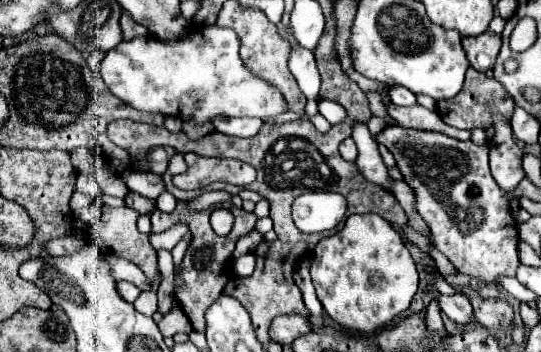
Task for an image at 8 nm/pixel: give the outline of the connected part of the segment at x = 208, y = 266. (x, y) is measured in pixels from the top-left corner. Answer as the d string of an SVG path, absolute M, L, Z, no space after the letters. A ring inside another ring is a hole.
M179 200L177 206L172 213L164 213L159 209L155 209L150 217L152 225L152 233L161 233L169 229L173 225L183 223L189 232L193 234L189 248L185 252L185 260L181 264L181 278L185 282L183 288L175 290L175 298L179 300L183 312L189 316L193 330L195 332L205 332L205 310L217 300L217 296L221 296L223 286L227 284L227 280L231 278L229 274L229 260L231 254L235 250L235 242L239 240L239 236L249 234L255 228L257 216L253 212L245 212L243 208L235 208L230 202L215 204L207 210L199 210L199 212L190 211L187 208L187 202ZM217 208L229 208L235 214L235 226L227 236L217 236L209 224L209 216L211 212Z

